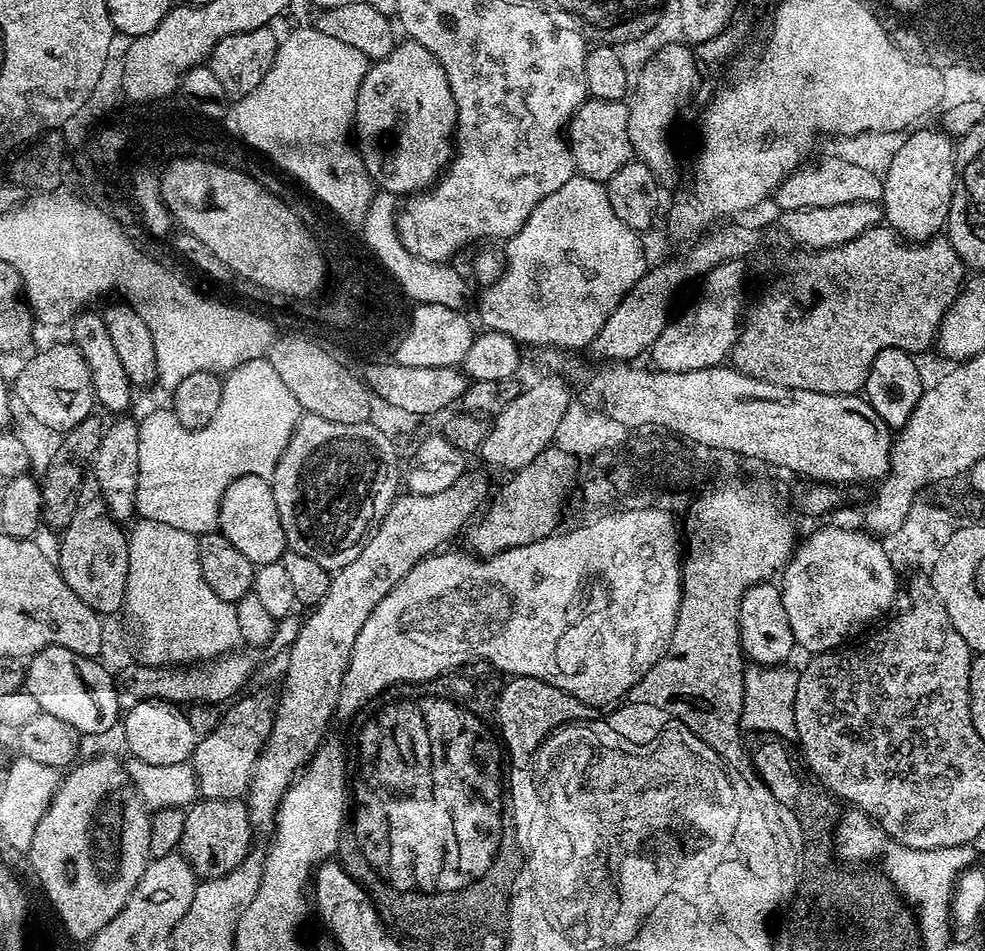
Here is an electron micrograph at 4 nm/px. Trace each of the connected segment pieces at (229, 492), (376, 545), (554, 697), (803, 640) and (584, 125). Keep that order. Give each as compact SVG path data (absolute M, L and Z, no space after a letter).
M243 476L234 478L226 486L220 503L220 522L218 531L236 547L254 566L274 564L289 551L288 539L278 518L278 506L274 502L272 485L262 476Z
M465 471L460 475L453 485L441 493L426 494L423 496L418 493L397 495L396 501L386 510L379 524L373 527L369 537L364 541L362 550L350 566L335 569L330 590L326 590L326 598L322 598L320 604L311 609L308 617L303 617L298 638L294 638L291 648L287 649L288 665L284 668L284 685L280 688L280 700L275 701L274 715L272 717L272 729L270 738L266 746L260 752L258 762L254 766L252 775L252 785L248 787L246 803L250 822L257 833L273 831L276 814L284 796L288 793L288 788L296 781L296 777L308 767L320 745L325 743L326 736L324 731L328 728L328 723L336 716L336 703L338 694L342 690L344 675L350 662L350 654L354 650L354 642L358 638L358 630L366 626L366 618L406 578L406 574L420 560L425 560L433 552L441 551L444 544L452 535L463 533L466 525L481 511L485 503L488 492L488 480L480 472Z
M514 676L501 687L496 697L495 723L504 741L514 745L521 757L526 757L532 755L538 742L547 740L556 729L577 723L581 719L580 711L585 708L581 700L566 694L566 690L558 690L538 678Z
M820 528L817 532L812 532L808 537L801 539L797 543L792 556L788 559L788 564L784 568L782 575L779 577L778 583L780 586L780 593L782 594L782 606L786 606L786 614L790 617L790 630L794 630L794 638L797 645L801 649L805 648L808 654L815 654L817 652L831 652L839 649L840 644L844 644L852 635L855 634L859 628L867 626L871 620L876 620L883 614L887 608L891 609L896 602L896 590L898 587L898 571L891 565L890 558L887 557L884 544L881 543L877 537L873 536L871 532L867 530L859 530L855 532L852 528Z
M585 100L582 107L572 115L566 129L572 161L581 176L607 182L633 159L632 144L627 129L628 107L624 100Z

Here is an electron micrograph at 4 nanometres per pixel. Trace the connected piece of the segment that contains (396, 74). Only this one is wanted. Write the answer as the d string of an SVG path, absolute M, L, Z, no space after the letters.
M405 39L397 43L387 58L375 61L369 67L358 90L354 132L358 137L358 151L368 177L379 191L391 192L397 198L404 198L411 193L431 188L452 158L455 130L454 94L450 92L446 70L442 70L436 53L426 50L426 46L416 40Z

